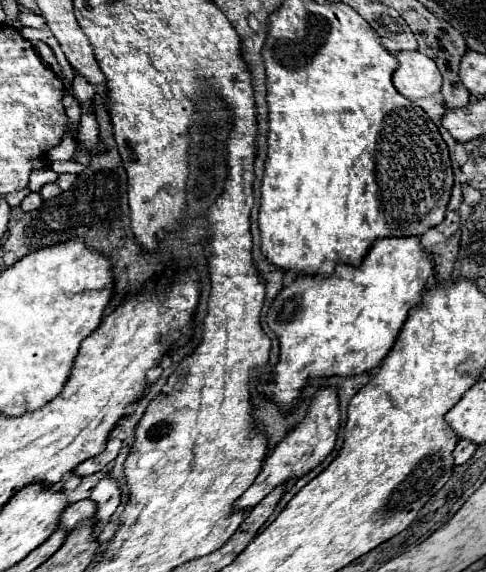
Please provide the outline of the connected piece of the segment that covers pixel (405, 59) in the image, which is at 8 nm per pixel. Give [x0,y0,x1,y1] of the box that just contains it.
[393,51,441,101]

